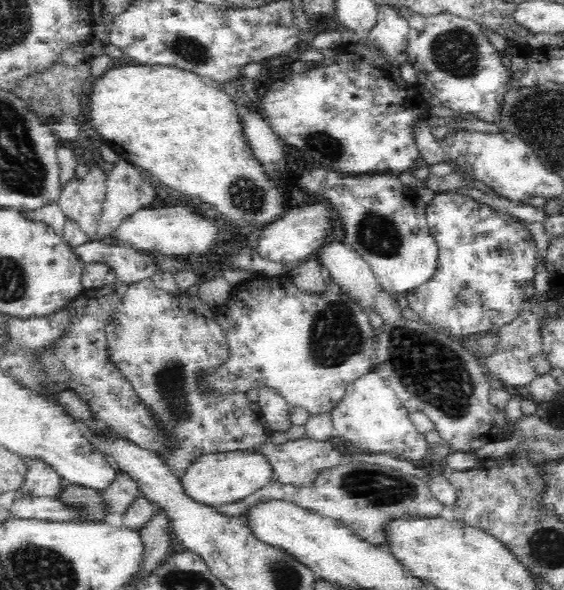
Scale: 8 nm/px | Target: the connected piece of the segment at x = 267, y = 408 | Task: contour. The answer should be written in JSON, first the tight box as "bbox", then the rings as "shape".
{"bbox":[257,386,292,433],"shape":[[[261,386],[258,390],[259,402],[257,407],[263,413],[267,427],[272,433],[287,432],[292,426],[289,402],[280,396],[275,388]]]}

